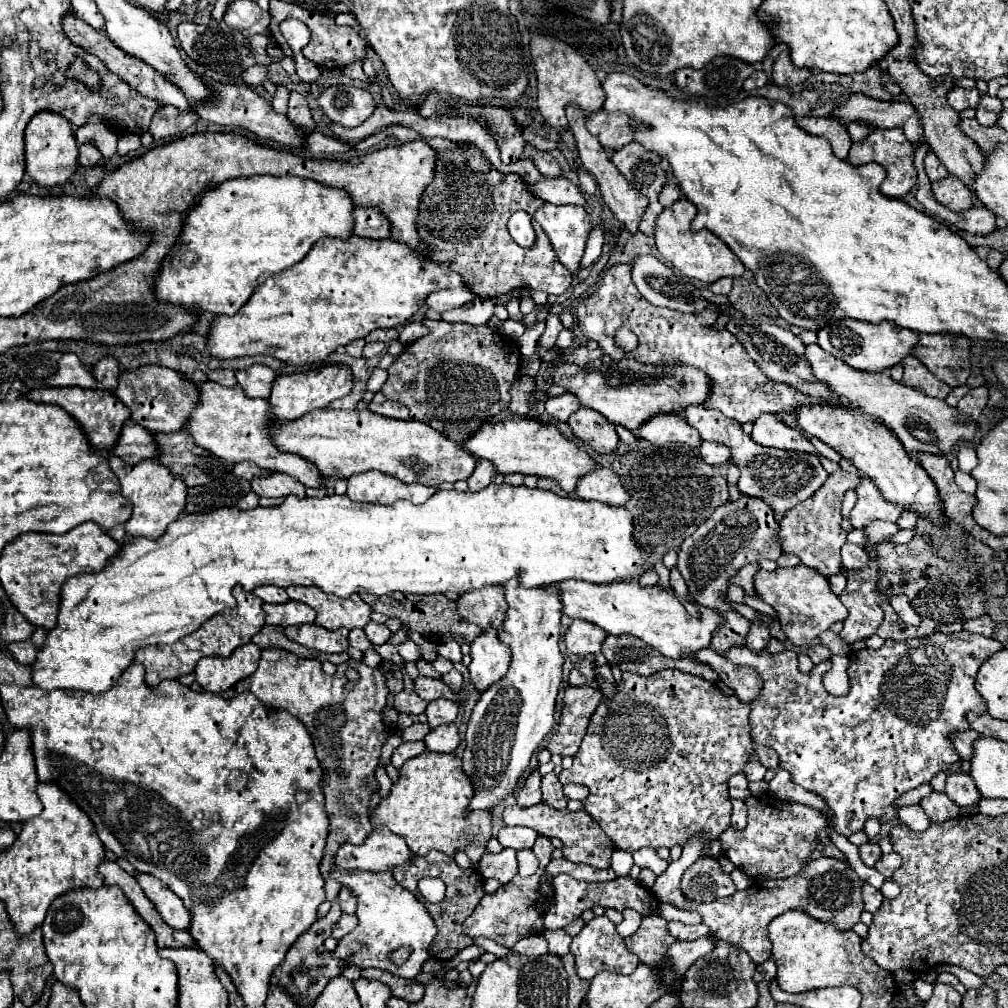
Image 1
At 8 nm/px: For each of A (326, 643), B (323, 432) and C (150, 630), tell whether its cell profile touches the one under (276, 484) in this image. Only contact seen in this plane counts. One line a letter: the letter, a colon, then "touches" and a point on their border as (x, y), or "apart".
A: apart
B: apart
C: touches (295, 496)

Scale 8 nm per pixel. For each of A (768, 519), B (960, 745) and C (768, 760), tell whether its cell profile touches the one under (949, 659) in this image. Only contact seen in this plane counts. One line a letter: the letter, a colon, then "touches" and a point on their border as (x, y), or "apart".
A: touches (733, 646)
B: touches (952, 744)
C: touches (769, 747)

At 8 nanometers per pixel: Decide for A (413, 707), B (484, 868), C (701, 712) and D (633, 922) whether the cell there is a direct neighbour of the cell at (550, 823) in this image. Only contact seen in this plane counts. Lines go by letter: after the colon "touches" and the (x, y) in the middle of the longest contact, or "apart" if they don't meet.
A: apart
B: apart
C: touches (601, 827)
D: apart

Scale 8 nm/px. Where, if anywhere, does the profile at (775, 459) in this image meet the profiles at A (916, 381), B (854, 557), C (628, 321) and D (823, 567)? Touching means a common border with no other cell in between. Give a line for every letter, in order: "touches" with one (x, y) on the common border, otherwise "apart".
A: apart
B: apart
C: touches (722, 413)
D: touches (805, 499)

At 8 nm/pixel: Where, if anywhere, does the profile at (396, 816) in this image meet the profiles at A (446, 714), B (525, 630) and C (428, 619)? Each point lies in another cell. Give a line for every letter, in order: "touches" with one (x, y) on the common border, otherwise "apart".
A: apart
B: touches (473, 789)
C: apart

